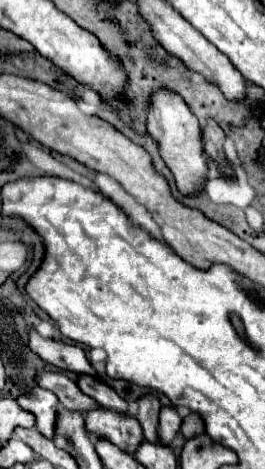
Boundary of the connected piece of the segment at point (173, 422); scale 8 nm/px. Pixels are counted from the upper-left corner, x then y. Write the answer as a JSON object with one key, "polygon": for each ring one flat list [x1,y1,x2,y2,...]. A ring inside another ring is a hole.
{"polygon":[[162,408,160,410,160,420,158,420,158,442,164,446,170,446,180,430,182,418,178,416,176,408]]}

